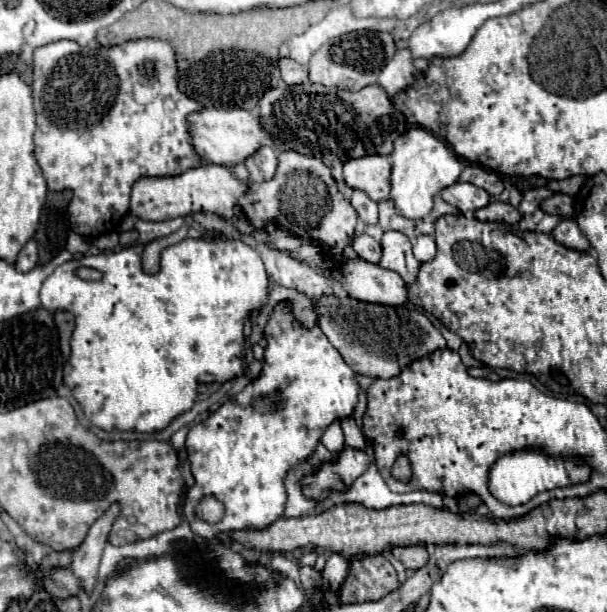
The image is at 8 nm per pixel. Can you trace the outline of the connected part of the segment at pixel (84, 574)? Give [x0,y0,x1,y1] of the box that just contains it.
[71,505,119,595]

